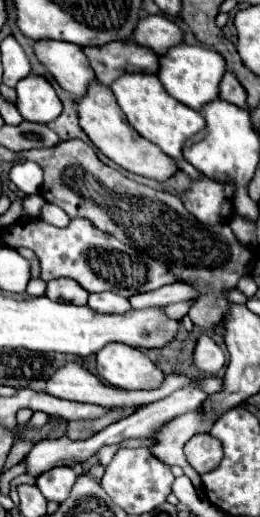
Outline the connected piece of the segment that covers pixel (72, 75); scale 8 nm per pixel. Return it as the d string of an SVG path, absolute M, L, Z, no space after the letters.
M36 40L32 48L40 64L66 92L70 92L74 98L82 98L86 94L94 72L80 46L60 40Z

